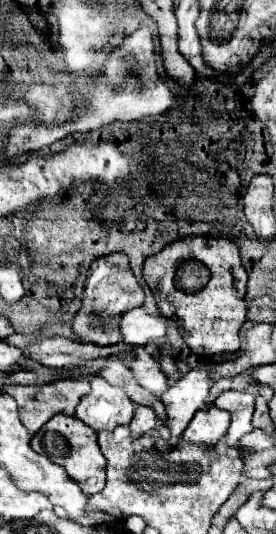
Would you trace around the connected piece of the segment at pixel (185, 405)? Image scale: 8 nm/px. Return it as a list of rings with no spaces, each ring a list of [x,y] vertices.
[[[201,363],[159,397],[165,403],[167,415],[169,415],[165,425],[171,429],[171,439],[169,441],[157,441],[155,443],[155,447],[159,451],[167,451],[175,443],[179,443],[181,433],[185,431],[185,425],[195,415],[195,411],[209,405],[207,395],[209,395],[209,389],[211,389],[213,381],[215,381],[211,377],[211,373],[213,373],[211,365]]]

